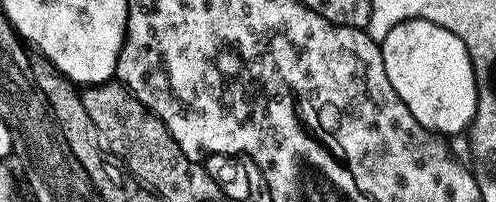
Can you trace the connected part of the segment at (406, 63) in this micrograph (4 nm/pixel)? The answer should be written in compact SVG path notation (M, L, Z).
M409 18L396 24L380 45L384 72L388 72L392 88L423 128L439 135L458 134L473 123L479 113L480 95L474 79L474 59L460 36L432 24L429 18Z

